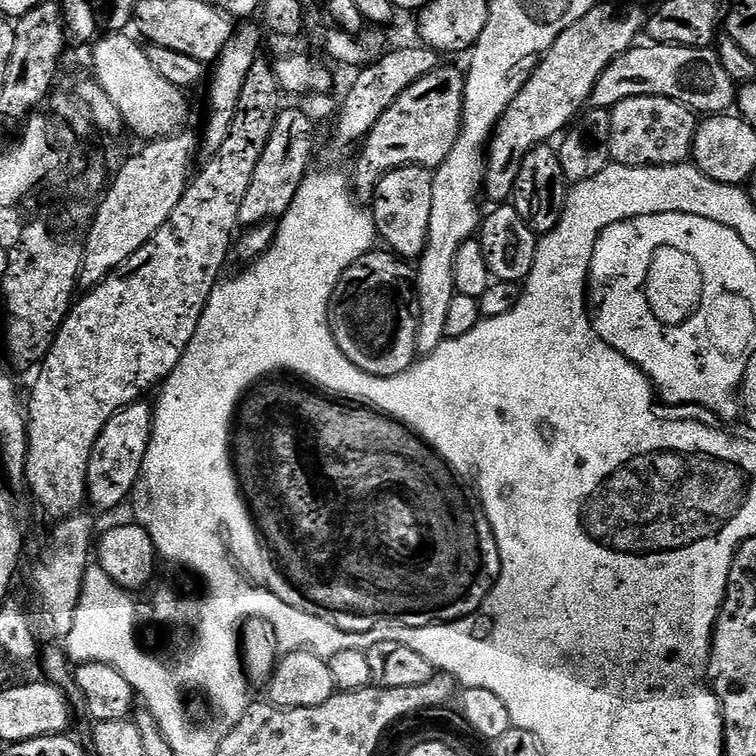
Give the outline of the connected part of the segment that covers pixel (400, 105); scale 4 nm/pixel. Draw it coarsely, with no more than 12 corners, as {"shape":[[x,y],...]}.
{"shape":[[438,66],[374,122],[354,192],[390,170],[435,170],[460,133],[461,69]]}

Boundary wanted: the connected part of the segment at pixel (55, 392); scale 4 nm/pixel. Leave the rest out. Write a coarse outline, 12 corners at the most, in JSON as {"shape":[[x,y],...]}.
{"shape":[[246,74],[162,230],[73,303],[26,400],[26,488],[89,499],[106,422],[178,366],[282,110]]}

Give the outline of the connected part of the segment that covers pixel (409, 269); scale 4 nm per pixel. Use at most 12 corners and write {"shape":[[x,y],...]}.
{"shape":[[368,252],[332,291],[338,350],[371,376],[418,359],[413,265]]}

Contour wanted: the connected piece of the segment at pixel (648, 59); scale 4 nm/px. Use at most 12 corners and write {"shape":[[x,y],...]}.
{"shape":[[651,42],[598,78],[593,109],[670,98],[705,117],[738,84],[715,47]]}

